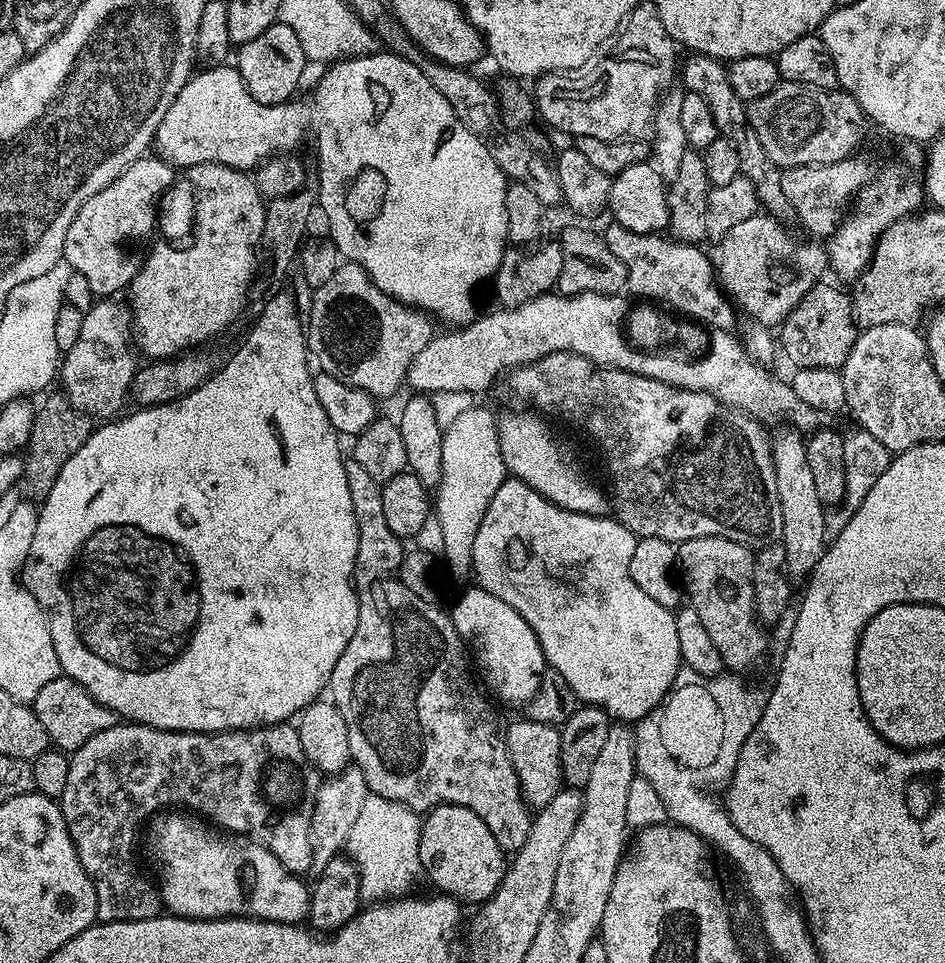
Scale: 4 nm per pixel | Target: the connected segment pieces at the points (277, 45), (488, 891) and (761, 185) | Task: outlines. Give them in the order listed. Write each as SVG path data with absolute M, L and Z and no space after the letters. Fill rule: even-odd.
M279 22L263 34L258 34L258 38L239 45L234 56L234 67L240 71L250 98L259 104L289 103L304 80L304 64L306 65L306 57L302 42L298 42L298 37L294 35L294 30L290 30L290 26Z
M440 804L423 817L418 858L424 867L423 875L436 887L433 889L437 893L460 902L469 900L473 906L495 894L506 871L506 853L498 846L498 842L494 842L494 834L486 830L486 822L482 822L474 810L453 804Z
M701 52L688 54L679 65L678 80L685 92L693 92L706 98L706 106L710 106L710 114L714 114L714 126L718 126L721 136L734 142L734 150L738 150L740 175L750 178L750 182L755 186L756 196L766 209L767 215L774 216L781 222L791 221L796 211L794 206L790 206L790 198L786 198L785 192L782 191L782 170L773 162L770 154L766 154L758 134L754 134L754 126L750 126L748 117L748 104L742 98L738 98L738 94L734 94L734 86L730 86L725 61L716 60Z

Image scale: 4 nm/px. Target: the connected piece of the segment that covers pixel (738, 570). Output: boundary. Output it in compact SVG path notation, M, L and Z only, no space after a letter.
M721 536L690 538L678 548L678 572L682 577L682 588L686 593L687 603L696 611L698 618L702 618L706 634L710 634L714 646L718 646L718 654L722 654L722 662L728 670L748 668L760 655L763 657L768 651L768 636L765 625L760 623L756 615L756 599L752 585L752 571L757 563L753 549Z

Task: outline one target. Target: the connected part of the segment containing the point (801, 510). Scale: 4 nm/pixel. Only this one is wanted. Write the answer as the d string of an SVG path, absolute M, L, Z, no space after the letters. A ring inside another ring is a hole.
M788 430L785 436L771 437L772 461L775 481L778 482L778 502L782 510L782 534L780 540L786 550L783 569L789 581L807 581L814 566L822 558L826 547L826 505L818 498L810 462L806 462L806 443L801 433Z

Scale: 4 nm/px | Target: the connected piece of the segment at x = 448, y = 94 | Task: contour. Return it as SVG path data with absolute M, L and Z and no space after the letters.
M428 62L423 65L423 70L426 78L434 82L434 90L438 90L438 94L442 94L446 102L450 102L462 126L466 126L466 130L470 130L470 134L474 134L474 138L478 138L478 142L482 142L482 146L490 150L490 158L498 162L502 174L508 177L509 181L529 187L544 205L553 206L561 203L560 183L556 177L555 167L549 161L547 164L532 149L527 138L519 136L522 134L507 124L497 97L491 89L489 91L476 77L471 76L471 71L451 68L448 64Z

